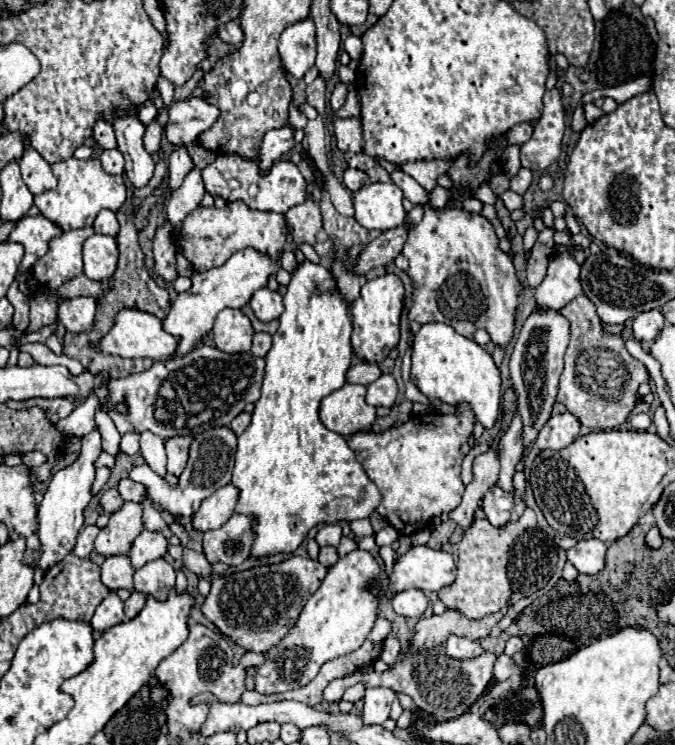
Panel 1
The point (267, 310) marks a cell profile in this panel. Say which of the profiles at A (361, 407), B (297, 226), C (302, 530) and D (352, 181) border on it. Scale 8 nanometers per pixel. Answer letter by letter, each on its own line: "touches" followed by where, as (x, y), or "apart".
A: apart
B: apart
C: touches (283, 306)
D: apart

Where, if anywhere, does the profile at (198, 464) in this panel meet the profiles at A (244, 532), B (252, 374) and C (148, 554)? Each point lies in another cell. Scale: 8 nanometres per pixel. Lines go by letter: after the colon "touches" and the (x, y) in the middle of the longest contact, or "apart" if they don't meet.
A: apart
B: touches (210, 428)
C: apart

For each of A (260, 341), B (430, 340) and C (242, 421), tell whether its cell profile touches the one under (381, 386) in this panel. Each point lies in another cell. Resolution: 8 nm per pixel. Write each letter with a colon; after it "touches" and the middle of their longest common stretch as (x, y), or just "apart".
A: apart
B: apart
C: apart

